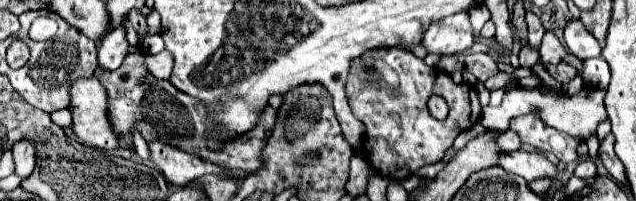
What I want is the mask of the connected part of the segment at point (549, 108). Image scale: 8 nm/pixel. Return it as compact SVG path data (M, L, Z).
M513 85L499 107L483 107L483 113L481 113L481 119L479 123L485 127L485 129L499 129L499 131L507 131L509 129L509 121L517 115L525 115L525 113L531 113L531 111L537 111L541 121L547 123L549 127L561 131L561 133L567 133L567 135L573 135L577 139L583 139L587 141L591 135L595 135L595 129L599 123L607 121L607 111L603 107L603 95L605 95L605 89L595 89L595 87L583 87L581 93L577 95L565 95L565 93L555 93L555 91L549 91L545 87L521 87L521 85Z

